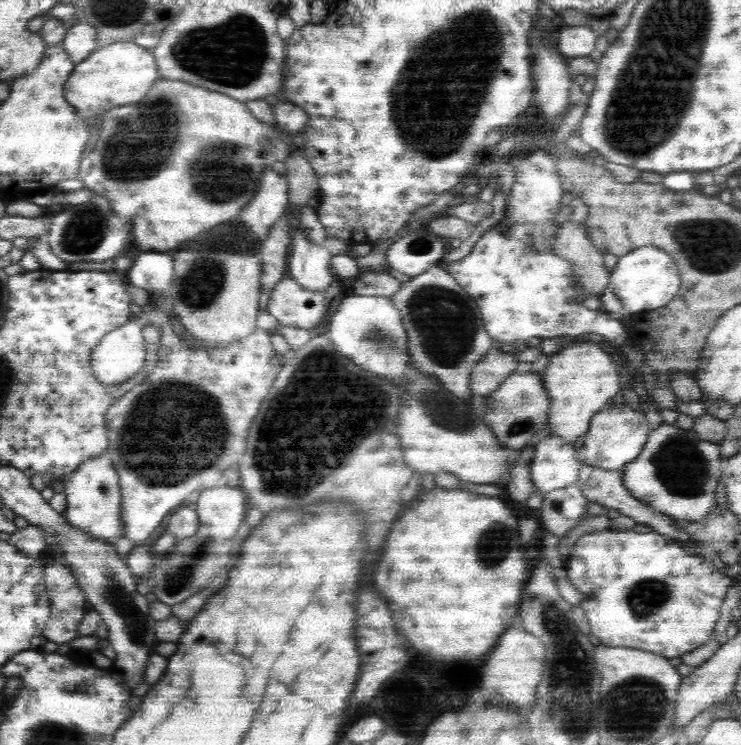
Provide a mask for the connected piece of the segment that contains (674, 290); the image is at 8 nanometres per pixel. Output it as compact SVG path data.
M644 245L624 253L610 273L610 289L623 304L623 312L652 311L668 304L678 294L681 285L679 267L664 249Z

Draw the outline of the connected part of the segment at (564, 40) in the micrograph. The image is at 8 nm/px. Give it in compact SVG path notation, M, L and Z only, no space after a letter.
M576 26L564 27L559 32L559 50L565 58L568 56L589 56L596 50L598 35L592 27Z

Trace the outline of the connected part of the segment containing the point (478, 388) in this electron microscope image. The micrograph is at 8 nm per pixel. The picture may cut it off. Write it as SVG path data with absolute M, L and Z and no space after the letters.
M495 346L472 368L469 384L471 391L476 396L492 394L508 376L516 372L516 366L517 358Z

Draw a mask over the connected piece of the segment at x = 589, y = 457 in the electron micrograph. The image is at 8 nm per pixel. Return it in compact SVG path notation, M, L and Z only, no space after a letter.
M631 407L601 408L590 422L589 429L584 434L583 459L585 465L604 468L604 470L623 469L623 466L636 460L642 447L652 430L648 428L648 421L644 412Z

